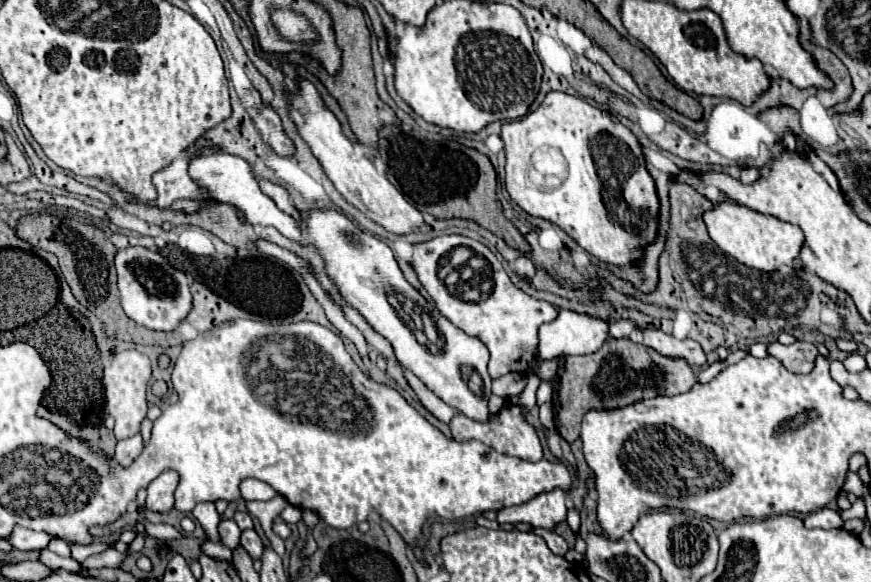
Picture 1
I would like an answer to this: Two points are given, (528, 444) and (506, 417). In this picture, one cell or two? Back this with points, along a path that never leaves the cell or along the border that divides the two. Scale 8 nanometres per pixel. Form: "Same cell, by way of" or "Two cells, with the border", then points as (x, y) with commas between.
Same cell, by way of (524, 442)

